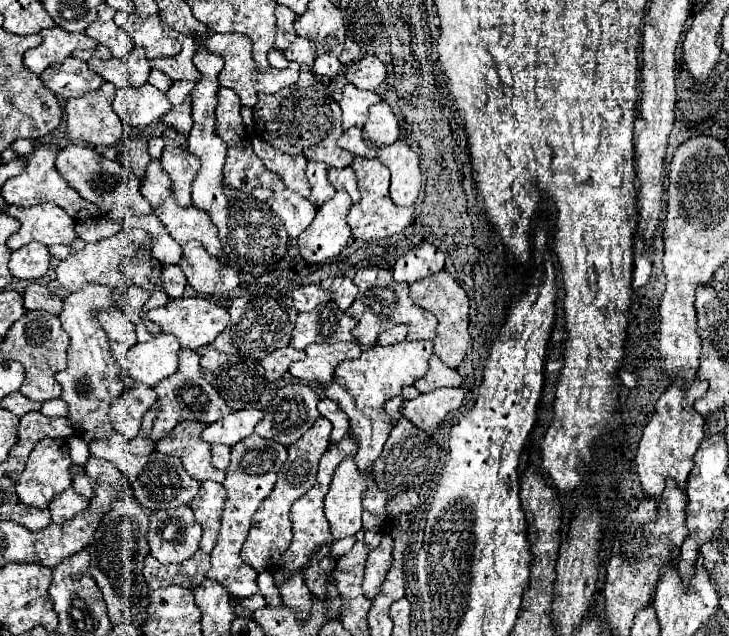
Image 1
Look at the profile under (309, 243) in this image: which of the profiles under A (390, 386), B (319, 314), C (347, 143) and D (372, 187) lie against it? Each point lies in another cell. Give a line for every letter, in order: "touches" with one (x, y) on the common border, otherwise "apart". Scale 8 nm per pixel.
A: apart
B: apart
C: apart
D: touches (347, 222)

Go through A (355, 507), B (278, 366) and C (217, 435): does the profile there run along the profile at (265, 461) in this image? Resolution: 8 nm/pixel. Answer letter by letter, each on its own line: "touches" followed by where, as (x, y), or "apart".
A: apart
B: apart
C: touches (243, 439)

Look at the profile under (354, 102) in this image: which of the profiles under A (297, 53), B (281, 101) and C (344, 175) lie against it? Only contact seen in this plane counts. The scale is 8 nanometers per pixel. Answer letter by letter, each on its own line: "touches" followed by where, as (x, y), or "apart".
A: apart
B: touches (340, 116)
C: apart

